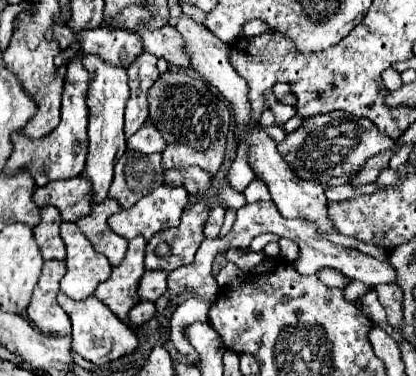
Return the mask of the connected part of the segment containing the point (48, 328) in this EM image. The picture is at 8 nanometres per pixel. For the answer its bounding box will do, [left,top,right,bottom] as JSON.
[27,261,71,337]

